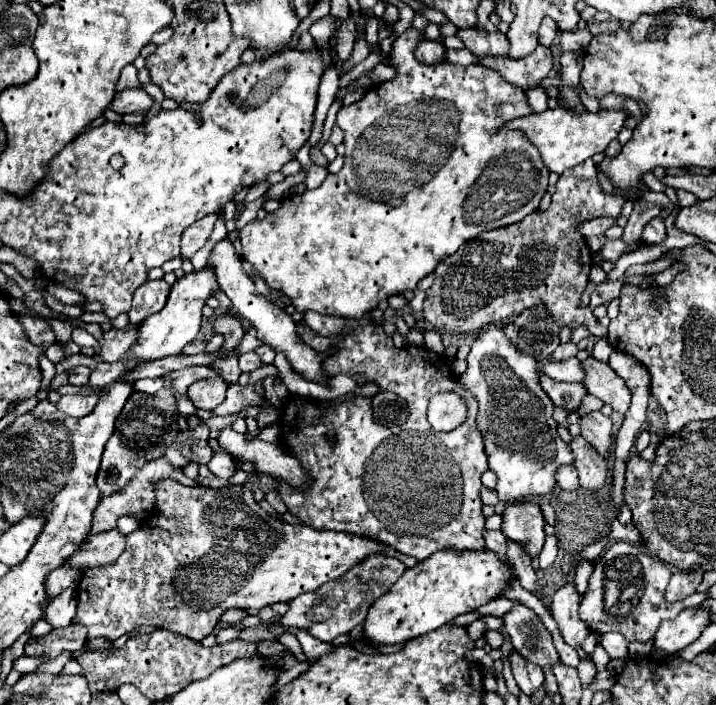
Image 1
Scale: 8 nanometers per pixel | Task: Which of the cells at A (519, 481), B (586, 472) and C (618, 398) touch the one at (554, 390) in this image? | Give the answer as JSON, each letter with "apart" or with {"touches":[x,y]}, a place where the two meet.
{"A":{"touches":[545,391]},"B":"apart","C":{"touches":[584,387]}}

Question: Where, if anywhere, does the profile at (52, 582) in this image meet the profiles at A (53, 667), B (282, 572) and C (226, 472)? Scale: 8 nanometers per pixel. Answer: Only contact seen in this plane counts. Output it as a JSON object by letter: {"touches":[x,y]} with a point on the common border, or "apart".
{"A":"apart","B":{"touches":[79,580]},"C":"apart"}

